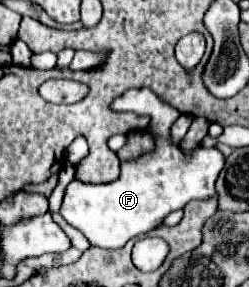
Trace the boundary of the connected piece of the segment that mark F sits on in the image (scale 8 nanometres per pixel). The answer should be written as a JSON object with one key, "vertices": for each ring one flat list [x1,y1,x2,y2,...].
{"vertices":[[149,88,127,90,111,104,111,108,149,116,155,148,137,158,123,160,121,176,115,182,90,184,73,179,68,184,59,212,73,228,81,230,93,246,99,248,121,248,131,238,157,228,167,214,183,208,187,202,213,198,215,180,225,164,225,156,219,148,197,146,185,154,185,150,171,140,171,126,179,118,179,110,161,100]]}

